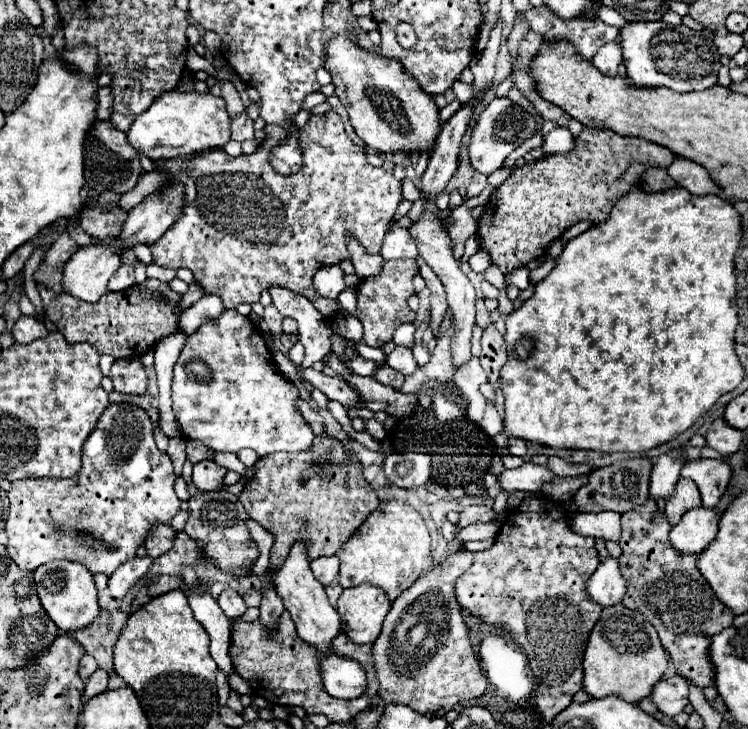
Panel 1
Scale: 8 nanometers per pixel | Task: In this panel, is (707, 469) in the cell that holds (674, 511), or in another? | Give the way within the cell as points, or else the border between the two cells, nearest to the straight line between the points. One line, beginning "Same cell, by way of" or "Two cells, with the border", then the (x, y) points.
Two cells, with the border (681, 477), (689, 478), (690, 480), (693, 480), (696, 483), (696, 486), (698, 486), (698, 490), (701, 494), (702, 505)

